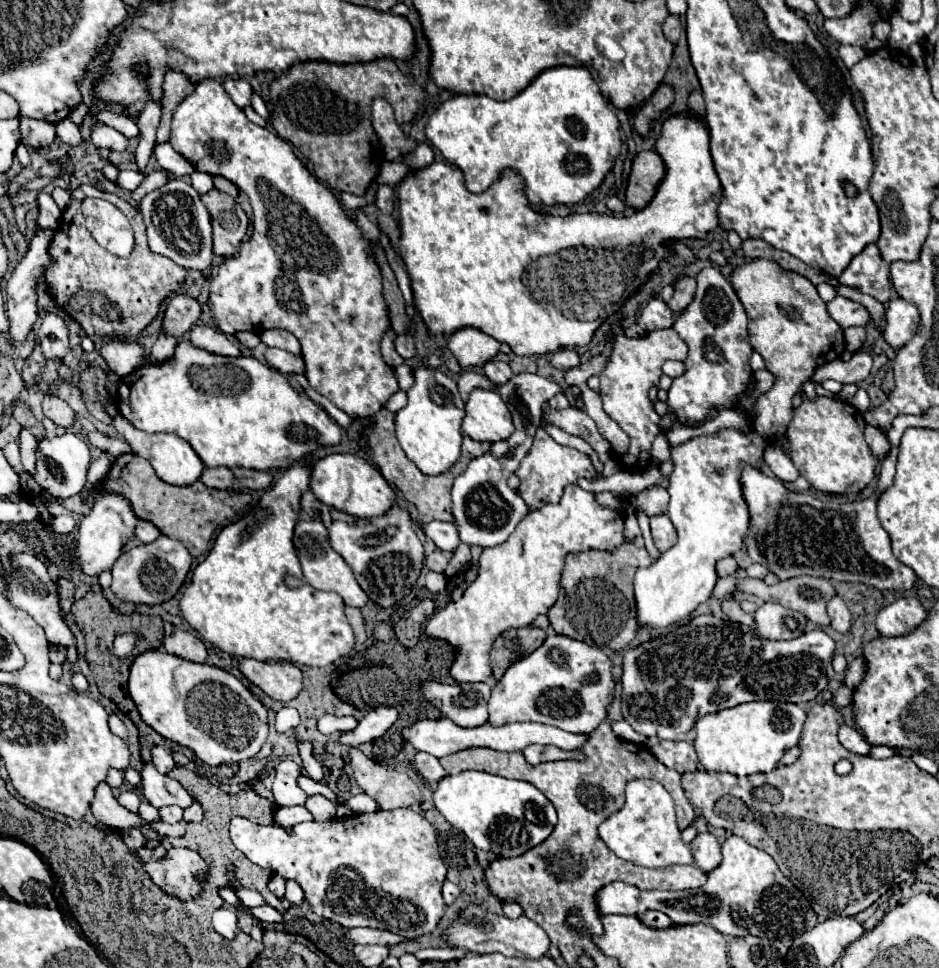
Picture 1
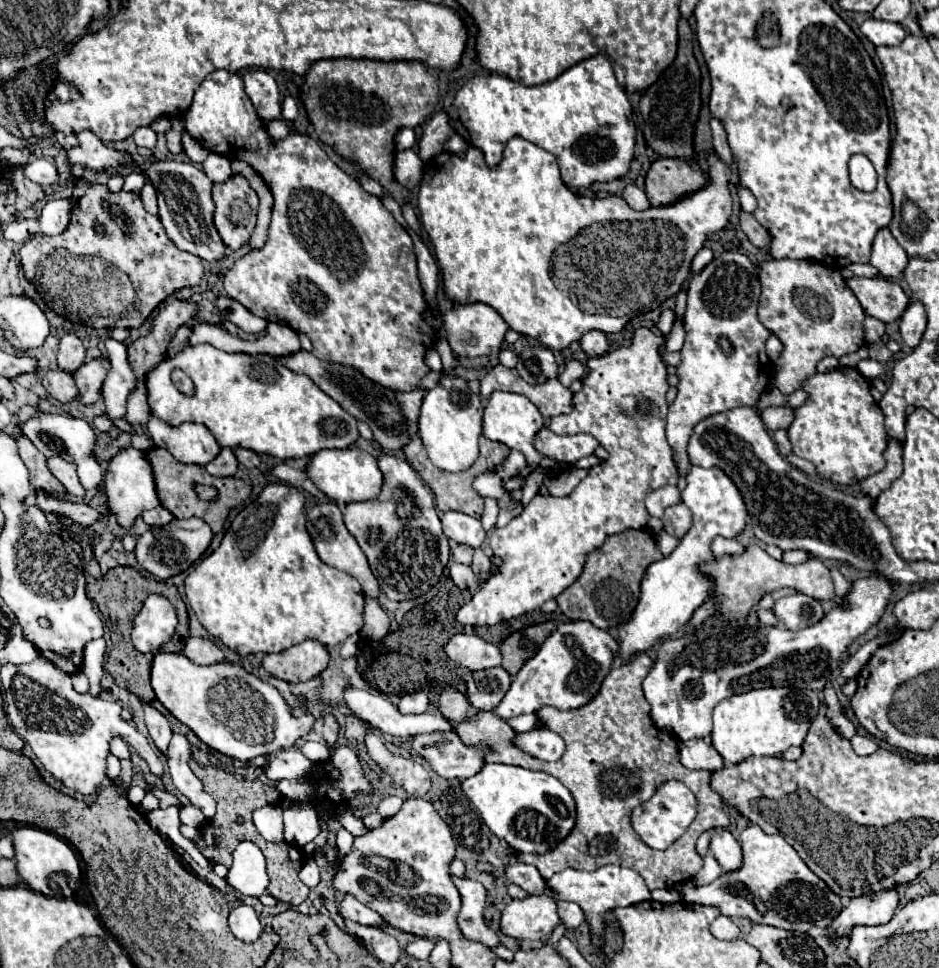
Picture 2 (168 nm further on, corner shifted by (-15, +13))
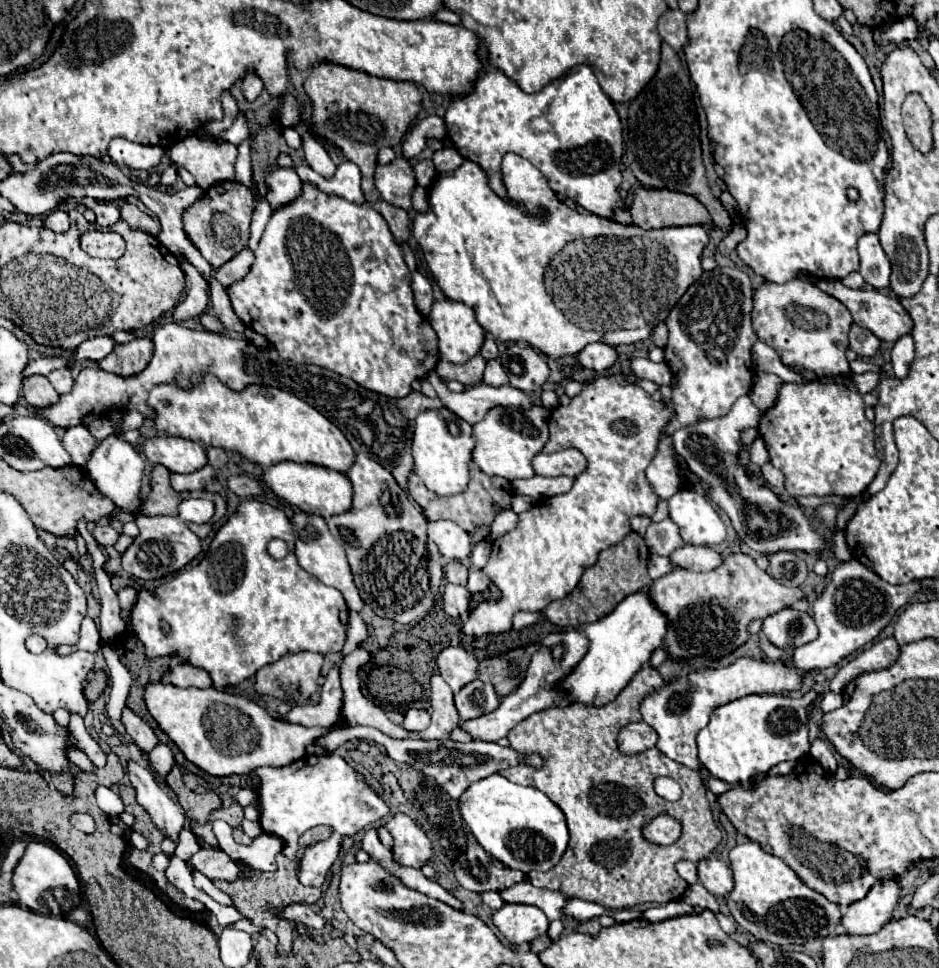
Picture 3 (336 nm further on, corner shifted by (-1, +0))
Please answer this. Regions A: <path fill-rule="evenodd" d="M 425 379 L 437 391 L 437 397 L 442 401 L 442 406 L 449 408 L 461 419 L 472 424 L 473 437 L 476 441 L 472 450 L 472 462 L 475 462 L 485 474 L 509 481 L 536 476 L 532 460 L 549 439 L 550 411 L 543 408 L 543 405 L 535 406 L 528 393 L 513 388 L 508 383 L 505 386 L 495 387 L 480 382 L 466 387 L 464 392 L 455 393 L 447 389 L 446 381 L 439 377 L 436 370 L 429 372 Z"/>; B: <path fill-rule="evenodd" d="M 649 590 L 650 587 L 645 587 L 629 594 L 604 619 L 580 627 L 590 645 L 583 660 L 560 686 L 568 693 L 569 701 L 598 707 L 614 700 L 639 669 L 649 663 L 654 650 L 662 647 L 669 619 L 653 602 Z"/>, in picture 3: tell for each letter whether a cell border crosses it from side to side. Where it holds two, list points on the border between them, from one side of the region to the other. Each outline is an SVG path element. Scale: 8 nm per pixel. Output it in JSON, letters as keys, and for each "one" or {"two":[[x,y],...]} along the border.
{"A":{"two":[[534,406],[524,409],[513,405],[497,405],[472,425]]},"B":"one"}

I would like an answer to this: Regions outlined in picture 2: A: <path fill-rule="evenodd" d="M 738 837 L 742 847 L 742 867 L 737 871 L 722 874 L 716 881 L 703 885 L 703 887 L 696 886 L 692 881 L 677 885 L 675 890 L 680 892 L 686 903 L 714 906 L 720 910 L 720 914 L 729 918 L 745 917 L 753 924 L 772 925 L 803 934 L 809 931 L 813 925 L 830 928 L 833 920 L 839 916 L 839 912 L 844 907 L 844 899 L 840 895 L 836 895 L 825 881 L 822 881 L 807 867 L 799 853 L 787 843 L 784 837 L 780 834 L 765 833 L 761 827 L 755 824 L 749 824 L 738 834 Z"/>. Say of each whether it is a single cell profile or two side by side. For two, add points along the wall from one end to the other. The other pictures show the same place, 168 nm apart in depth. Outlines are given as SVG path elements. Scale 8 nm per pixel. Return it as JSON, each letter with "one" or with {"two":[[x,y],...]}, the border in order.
{"A":"one"}

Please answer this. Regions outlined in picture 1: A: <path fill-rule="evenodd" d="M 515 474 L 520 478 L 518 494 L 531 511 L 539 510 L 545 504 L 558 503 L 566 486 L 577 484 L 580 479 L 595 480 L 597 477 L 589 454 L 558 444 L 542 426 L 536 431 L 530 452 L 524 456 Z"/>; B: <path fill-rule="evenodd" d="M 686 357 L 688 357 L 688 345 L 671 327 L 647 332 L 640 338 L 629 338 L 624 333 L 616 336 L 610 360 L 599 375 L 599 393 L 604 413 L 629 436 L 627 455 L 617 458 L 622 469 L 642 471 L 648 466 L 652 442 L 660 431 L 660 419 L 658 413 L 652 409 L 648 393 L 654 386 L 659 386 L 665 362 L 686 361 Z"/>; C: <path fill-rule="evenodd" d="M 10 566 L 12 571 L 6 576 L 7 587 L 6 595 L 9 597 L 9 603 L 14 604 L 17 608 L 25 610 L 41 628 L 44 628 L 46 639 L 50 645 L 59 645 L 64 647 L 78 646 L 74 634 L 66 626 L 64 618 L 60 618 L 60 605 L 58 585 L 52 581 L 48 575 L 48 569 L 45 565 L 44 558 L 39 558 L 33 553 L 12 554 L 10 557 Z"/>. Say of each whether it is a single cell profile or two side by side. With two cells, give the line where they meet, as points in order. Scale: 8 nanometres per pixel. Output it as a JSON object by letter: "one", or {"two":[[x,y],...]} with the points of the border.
{"A":"one","B":"one","C":"one"}

